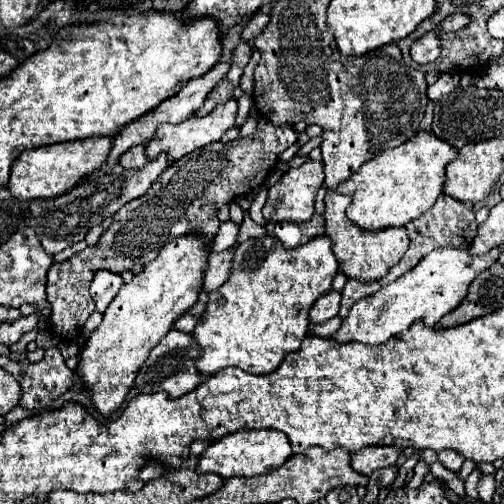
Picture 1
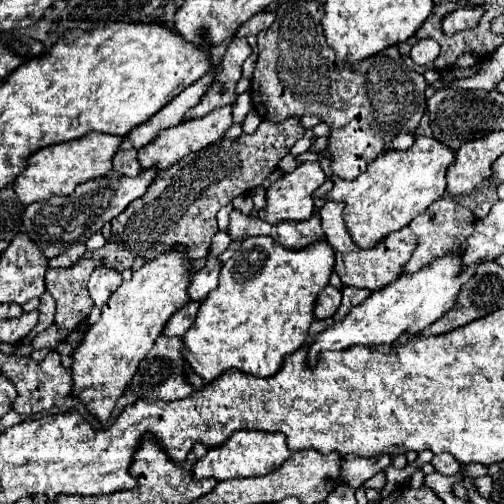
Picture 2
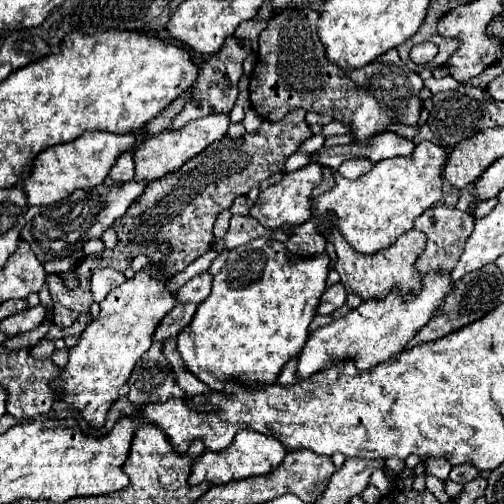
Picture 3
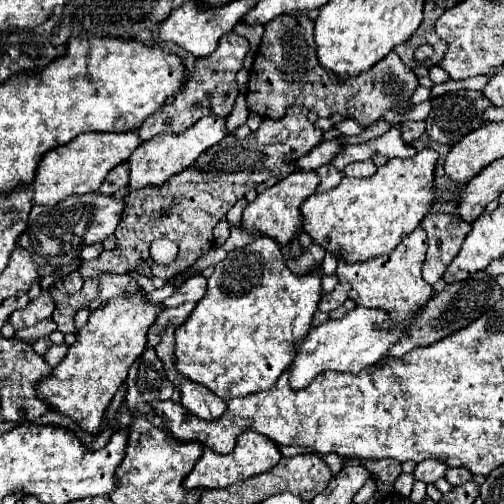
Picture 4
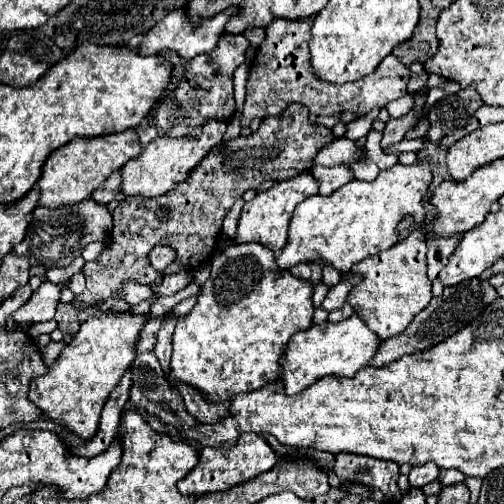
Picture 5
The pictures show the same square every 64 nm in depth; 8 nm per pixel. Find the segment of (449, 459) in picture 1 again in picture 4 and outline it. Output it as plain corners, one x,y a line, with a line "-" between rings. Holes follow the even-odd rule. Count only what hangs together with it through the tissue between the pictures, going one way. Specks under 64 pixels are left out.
426,460
426,462
420,462
414,468
412,476
414,476
414,480
420,480
424,484
430,484
430,482
436,482
438,478
442,478
444,472
446,472
446,466
444,464
438,464
436,460

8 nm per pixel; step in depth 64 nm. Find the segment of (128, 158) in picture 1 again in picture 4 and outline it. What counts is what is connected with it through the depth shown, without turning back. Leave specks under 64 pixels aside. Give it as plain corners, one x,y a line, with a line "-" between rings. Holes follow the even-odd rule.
124,162
124,164
116,166
112,172
108,172
104,184
100,186
100,194
114,196
116,192
120,192
126,186
128,186
128,164

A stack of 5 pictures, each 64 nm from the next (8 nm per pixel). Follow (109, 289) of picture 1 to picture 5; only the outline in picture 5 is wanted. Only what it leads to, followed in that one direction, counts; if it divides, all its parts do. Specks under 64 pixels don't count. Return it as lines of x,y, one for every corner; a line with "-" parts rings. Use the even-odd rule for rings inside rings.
128,282
124,284
124,300
130,304
130,306
136,306
144,300
150,300
154,296
154,290
150,286
142,286
142,284
136,284
136,282

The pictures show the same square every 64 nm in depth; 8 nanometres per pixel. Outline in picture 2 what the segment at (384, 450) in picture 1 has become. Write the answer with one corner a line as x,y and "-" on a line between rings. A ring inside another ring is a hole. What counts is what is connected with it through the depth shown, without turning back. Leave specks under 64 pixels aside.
380,454
374,458
360,458
360,456
344,456
342,470
340,470
340,484
350,488
362,488
362,484
372,478
376,472
382,472
386,466
390,466
392,456

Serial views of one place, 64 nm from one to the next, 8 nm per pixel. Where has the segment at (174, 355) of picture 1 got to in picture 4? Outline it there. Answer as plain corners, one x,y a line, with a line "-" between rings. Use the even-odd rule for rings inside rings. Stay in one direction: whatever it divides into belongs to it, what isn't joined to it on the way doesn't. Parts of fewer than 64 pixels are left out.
154,348
142,352
142,356
130,366
126,378
128,408
138,408
140,404
150,404
154,400
180,402
180,390
164,376
162,362
158,360

